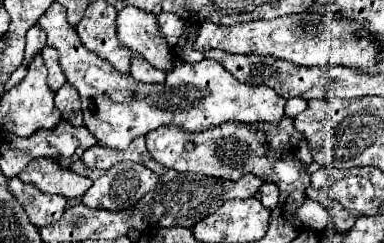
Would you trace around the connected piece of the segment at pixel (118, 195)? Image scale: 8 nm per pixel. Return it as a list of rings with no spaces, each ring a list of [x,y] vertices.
[[[75,162],[71,166],[71,172],[87,176],[93,180],[93,186],[83,194],[81,202],[91,206],[91,208],[111,208],[111,210],[123,210],[127,206],[133,206],[143,194],[147,194],[147,190],[153,190],[157,184],[157,174],[153,174],[149,168],[145,168],[143,164],[135,164],[135,162],[119,162],[115,166],[111,166],[109,170],[97,170],[97,168],[85,168],[83,162]]]

